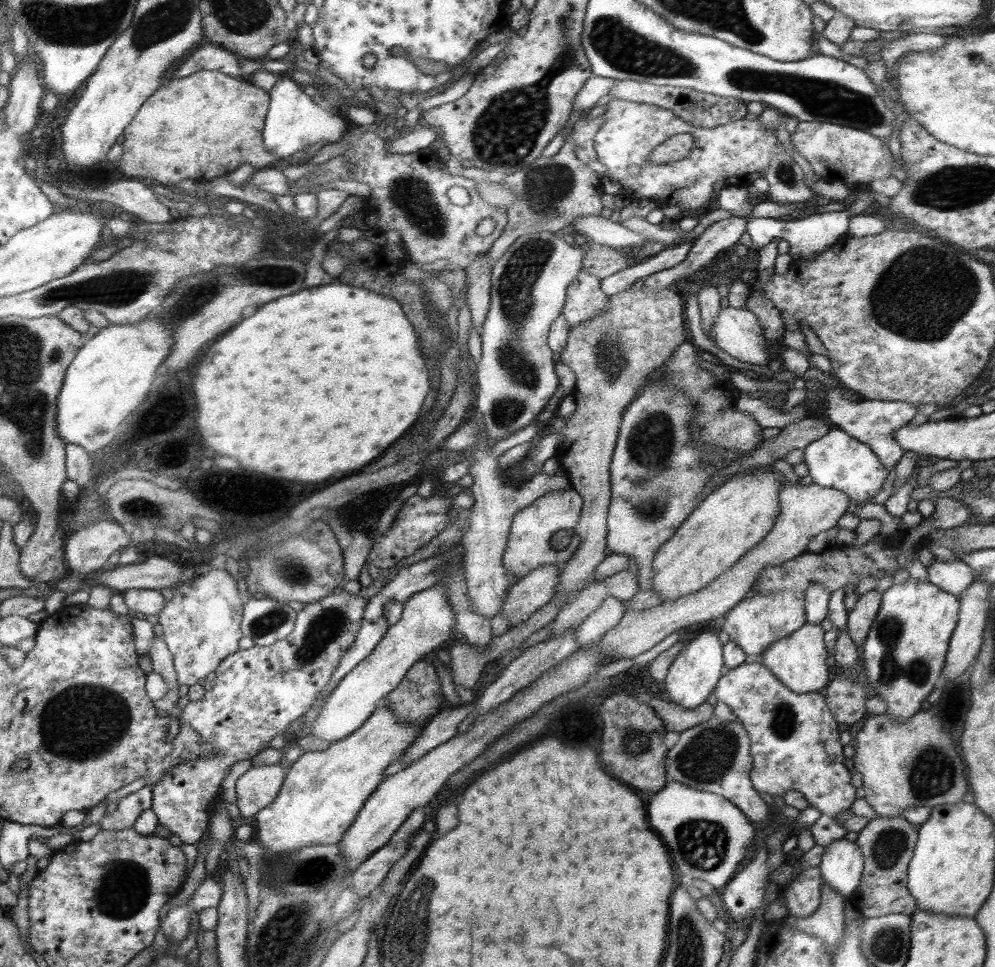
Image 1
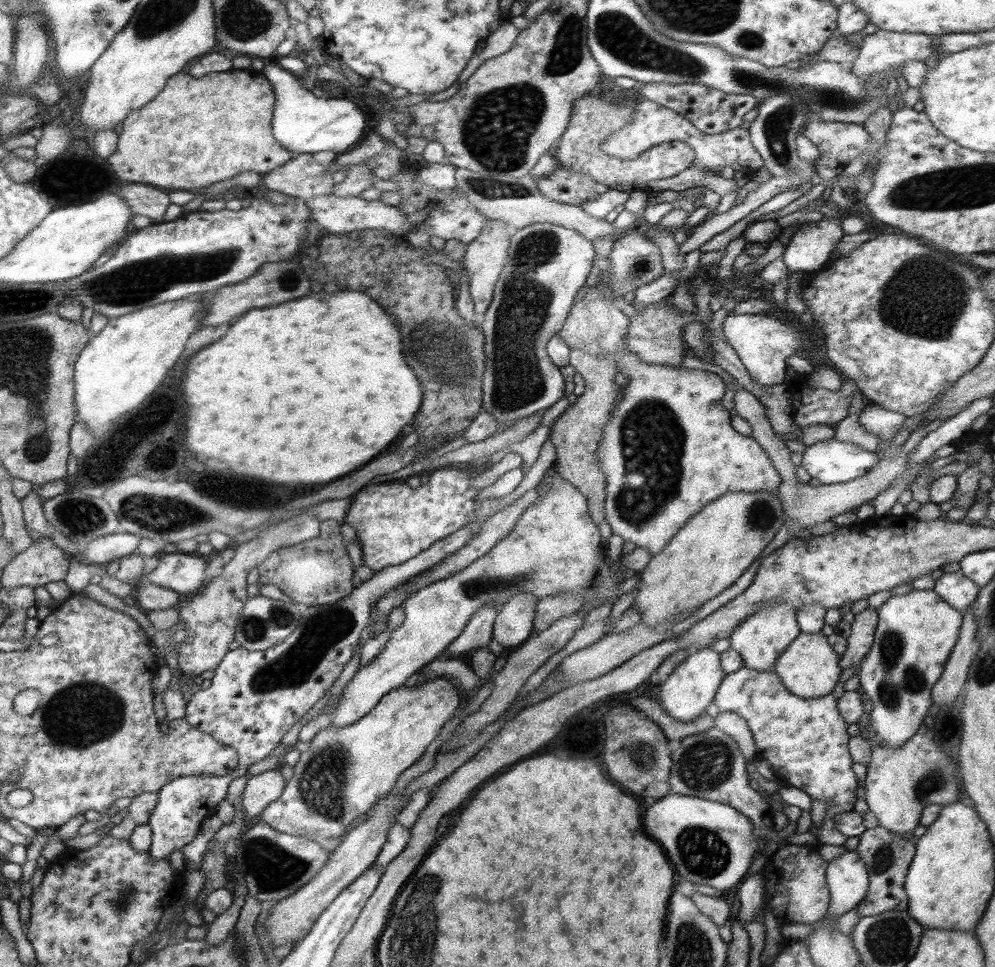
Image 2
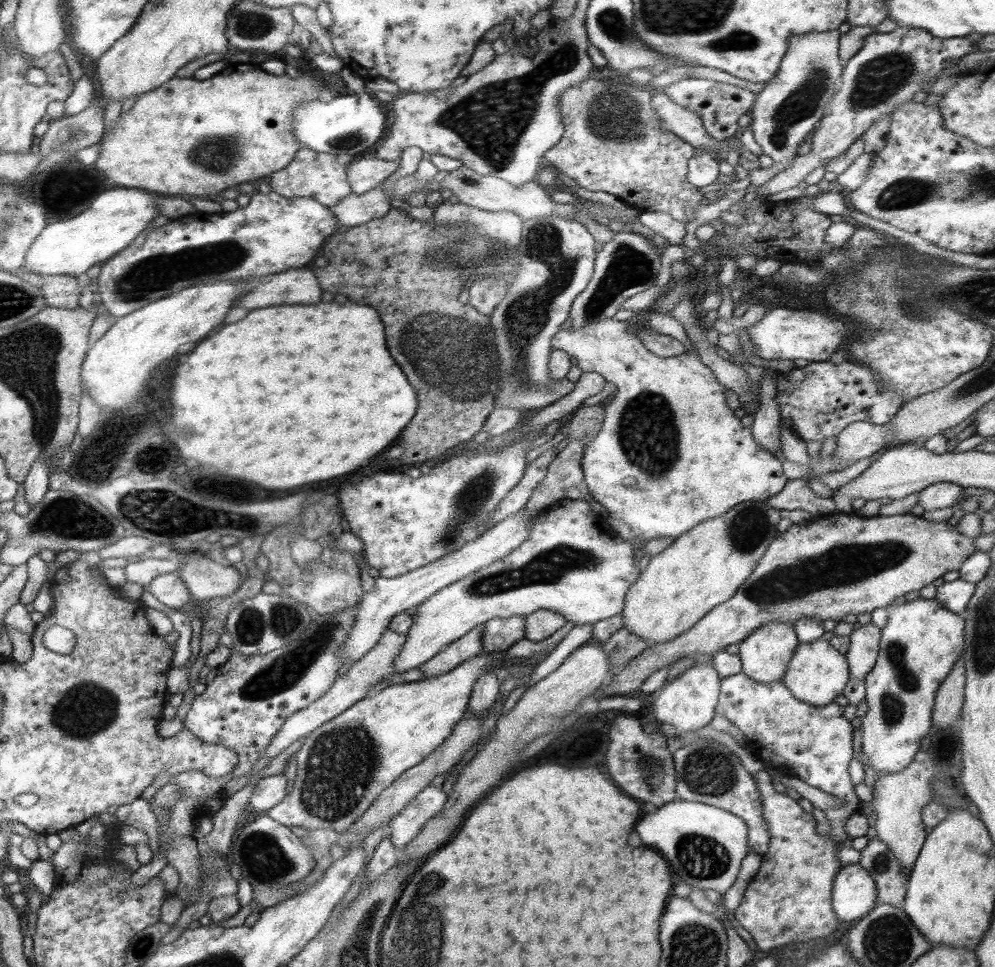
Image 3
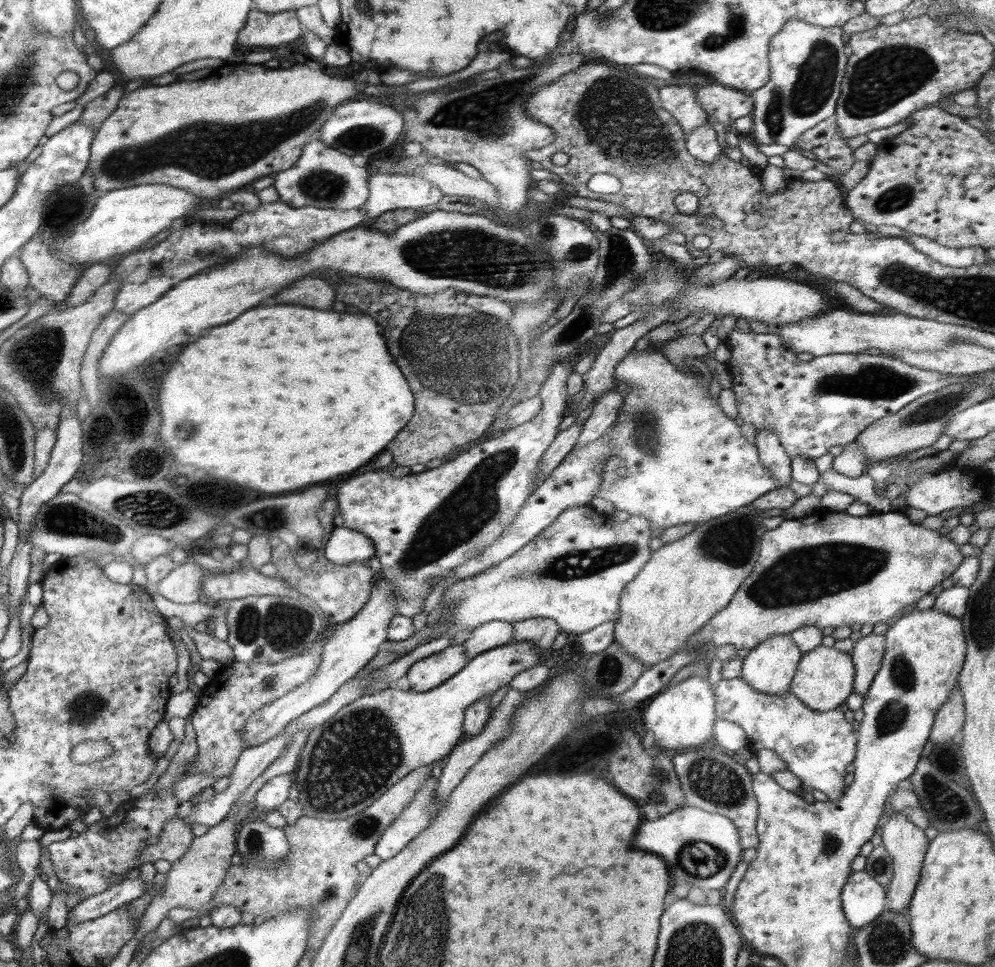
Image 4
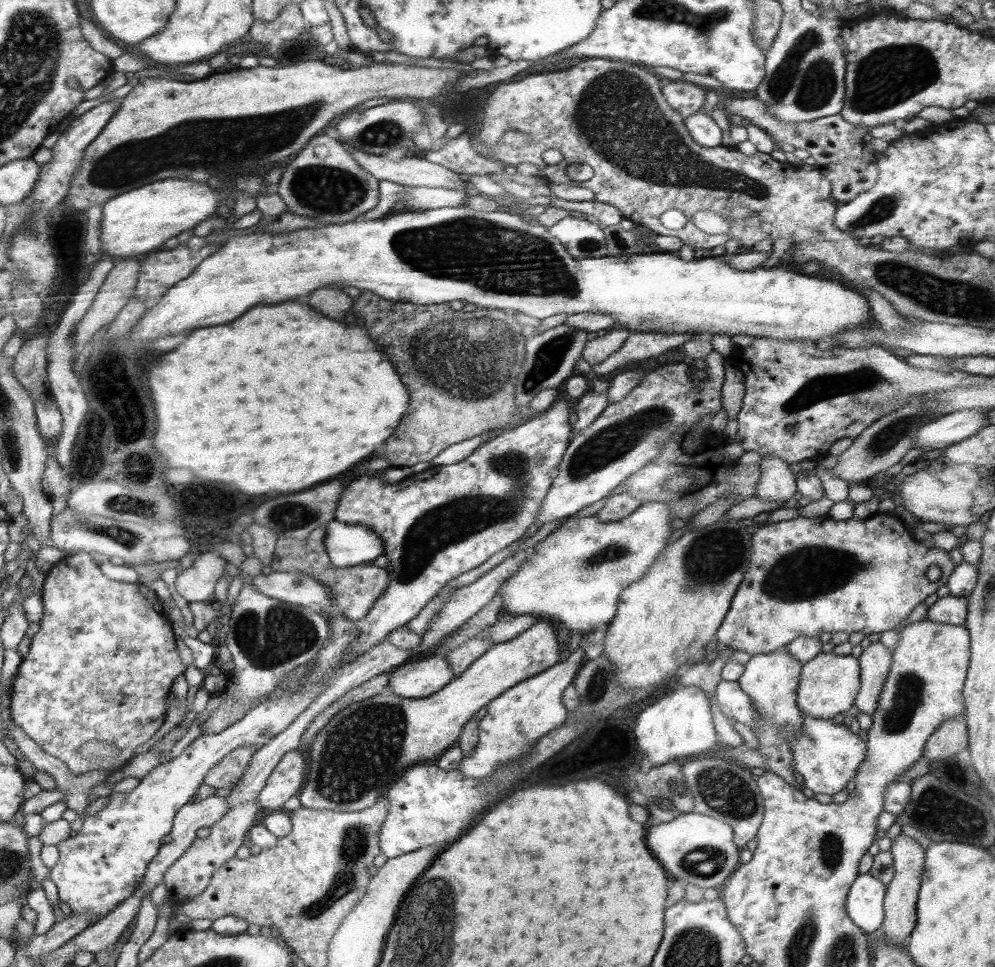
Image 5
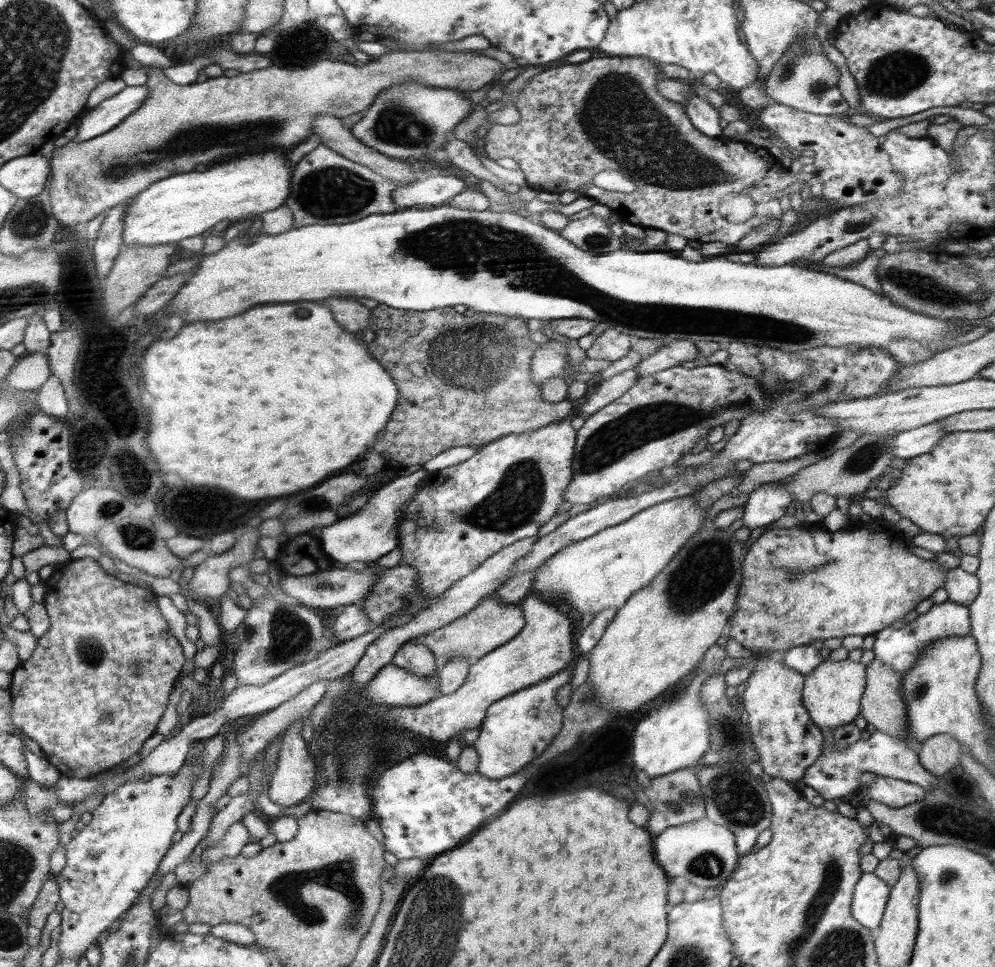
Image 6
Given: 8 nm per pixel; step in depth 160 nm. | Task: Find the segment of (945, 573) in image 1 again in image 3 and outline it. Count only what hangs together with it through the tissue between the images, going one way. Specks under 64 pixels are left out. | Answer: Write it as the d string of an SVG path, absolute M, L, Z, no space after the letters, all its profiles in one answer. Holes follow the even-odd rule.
M962 579L945 582L937 588L936 601L942 608L958 615L965 614L967 606L976 590L976 585Z

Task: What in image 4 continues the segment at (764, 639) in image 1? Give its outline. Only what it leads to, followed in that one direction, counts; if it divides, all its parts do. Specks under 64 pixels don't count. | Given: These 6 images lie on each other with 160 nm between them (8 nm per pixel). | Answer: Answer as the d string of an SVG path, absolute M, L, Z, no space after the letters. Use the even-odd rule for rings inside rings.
M777 634L755 646L743 660L742 678L758 692L782 696L790 691L790 683L794 678L803 652L793 643L788 634Z

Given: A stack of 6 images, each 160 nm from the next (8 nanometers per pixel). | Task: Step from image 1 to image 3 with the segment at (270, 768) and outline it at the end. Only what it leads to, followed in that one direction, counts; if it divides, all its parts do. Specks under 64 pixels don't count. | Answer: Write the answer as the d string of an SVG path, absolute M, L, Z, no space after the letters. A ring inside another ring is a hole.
M284 774L258 779L250 795L249 808L254 808L258 812L270 810L287 795L286 786L288 786L288 779Z

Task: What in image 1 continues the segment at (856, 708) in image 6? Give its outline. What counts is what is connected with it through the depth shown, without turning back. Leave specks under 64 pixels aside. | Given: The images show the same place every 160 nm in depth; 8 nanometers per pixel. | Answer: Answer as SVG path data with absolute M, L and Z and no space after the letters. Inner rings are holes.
M806 623L798 630L773 642L764 652L762 664L766 666L784 686L787 686L796 694L808 692L823 693L825 686L829 683L828 676L828 650L824 644L825 630L818 624Z

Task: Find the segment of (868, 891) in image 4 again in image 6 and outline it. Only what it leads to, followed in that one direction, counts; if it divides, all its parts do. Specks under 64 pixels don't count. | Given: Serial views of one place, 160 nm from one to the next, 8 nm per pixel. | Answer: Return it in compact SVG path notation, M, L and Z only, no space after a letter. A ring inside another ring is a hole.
M862 873L851 902L852 916L873 933L878 930L891 886L874 873Z

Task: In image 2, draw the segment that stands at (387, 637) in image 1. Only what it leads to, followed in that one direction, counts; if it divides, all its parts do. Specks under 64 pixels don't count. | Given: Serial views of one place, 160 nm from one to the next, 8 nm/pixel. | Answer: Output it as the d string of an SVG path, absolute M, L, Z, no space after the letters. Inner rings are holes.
M558 473L546 477L542 485L541 495L526 510L523 510L514 529L497 543L486 555L472 562L468 568L456 572L448 578L430 583L419 588L403 602L405 621L390 631L388 642L384 650L358 671L347 684L339 699L336 712L332 713L332 725L343 727L352 724L360 717L368 714L378 704L387 692L408 685L415 674L422 670L446 650L446 647L463 631L468 621L476 615L476 611L484 605L498 605L506 603L512 595L518 593L532 593L536 598L544 599L554 595L574 594L584 603L590 602L595 607L604 604L614 605L623 592L616 591L616 585L624 579L624 574L618 576L612 570L612 564L603 558L599 528L594 524L589 513L586 497Z

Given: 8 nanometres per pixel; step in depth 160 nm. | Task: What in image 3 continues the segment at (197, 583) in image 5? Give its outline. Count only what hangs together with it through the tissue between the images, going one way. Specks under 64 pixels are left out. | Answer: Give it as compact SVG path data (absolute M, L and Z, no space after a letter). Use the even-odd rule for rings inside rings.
M178 571L160 574L148 585L148 590L159 602L171 609L182 608L192 599Z

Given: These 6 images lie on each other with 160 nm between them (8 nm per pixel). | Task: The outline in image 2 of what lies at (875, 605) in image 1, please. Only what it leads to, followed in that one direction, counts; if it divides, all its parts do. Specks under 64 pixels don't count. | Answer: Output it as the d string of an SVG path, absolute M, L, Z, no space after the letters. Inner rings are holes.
M867 607L855 615L854 622L850 624L851 633L847 638L847 649L841 654L838 666L840 669L856 668L873 645L875 630L879 621L876 609Z

